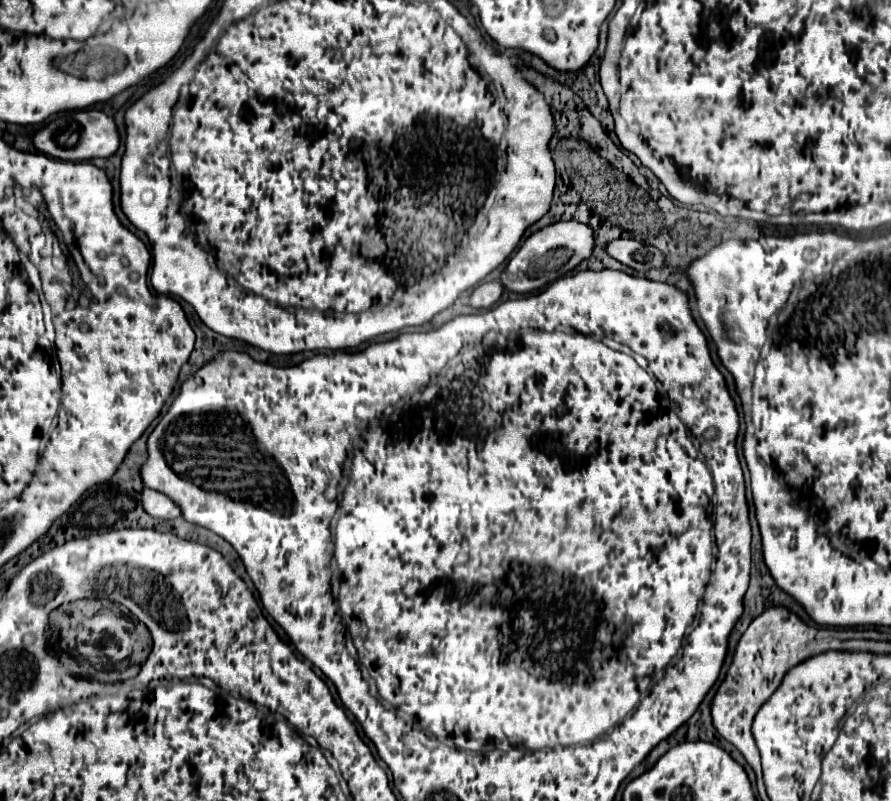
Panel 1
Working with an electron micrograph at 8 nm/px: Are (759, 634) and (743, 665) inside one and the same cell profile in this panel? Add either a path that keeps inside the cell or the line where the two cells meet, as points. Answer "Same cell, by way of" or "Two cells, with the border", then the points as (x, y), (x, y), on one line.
Same cell, by way of (739, 654)

